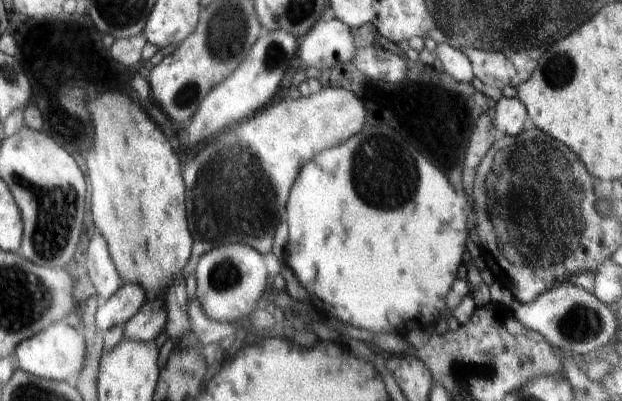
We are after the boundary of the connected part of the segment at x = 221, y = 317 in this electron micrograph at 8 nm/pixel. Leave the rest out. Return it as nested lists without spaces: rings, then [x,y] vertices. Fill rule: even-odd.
[[[226,244],[204,253],[195,269],[197,290],[195,296],[205,314],[219,322],[238,322],[254,311],[257,301],[268,288],[268,272],[264,257],[253,247],[244,244]]]

